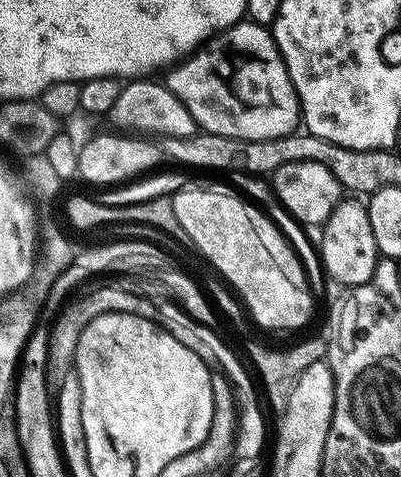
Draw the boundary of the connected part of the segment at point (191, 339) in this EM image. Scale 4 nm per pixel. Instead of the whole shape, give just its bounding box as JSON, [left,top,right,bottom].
[47,285,265,461]

